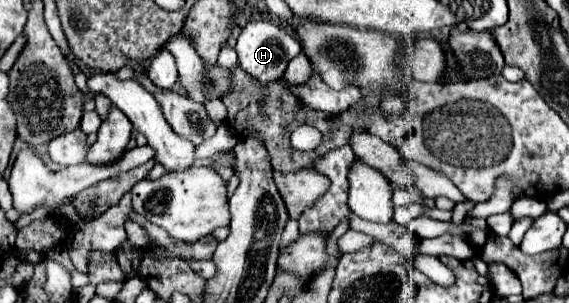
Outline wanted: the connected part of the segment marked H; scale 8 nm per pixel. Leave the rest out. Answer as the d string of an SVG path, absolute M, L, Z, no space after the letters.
M250 21L240 37L238 37L238 43L236 43L236 53L238 53L238 61L240 61L240 67L250 73L252 77L260 79L262 83L270 83L270 81L276 81L280 75L284 75L286 67L288 67L288 61L292 57L296 57L298 53L302 51L300 43L288 35L282 27L270 23L270 21Z

